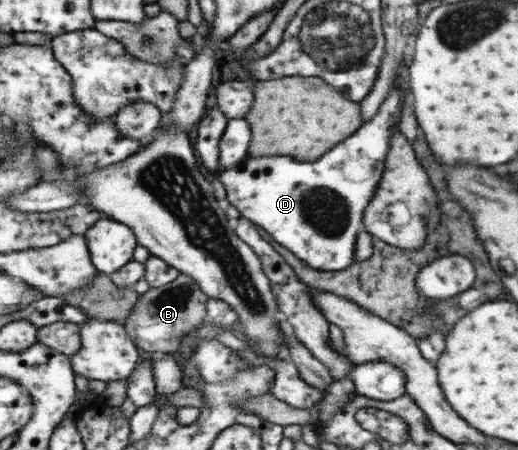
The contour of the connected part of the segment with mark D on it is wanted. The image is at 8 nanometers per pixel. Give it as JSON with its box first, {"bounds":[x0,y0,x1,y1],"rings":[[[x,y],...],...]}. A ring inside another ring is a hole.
{"bounds":[220,62,406,271],"rings":[[[401,62],[385,100],[371,120],[362,122],[352,134],[352,139],[346,139],[340,147],[334,147],[334,151],[328,151],[328,155],[316,163],[298,163],[292,157],[246,157],[244,161],[238,160],[232,167],[220,172],[220,181],[226,187],[226,199],[239,210],[241,217],[263,228],[278,244],[292,251],[308,266],[319,271],[343,271],[352,266],[354,239],[357,238],[356,233],[363,229],[363,211],[380,181],[392,135],[391,127],[398,124],[400,117],[402,91],[398,88],[398,79],[399,73],[404,73],[406,68]]]}

